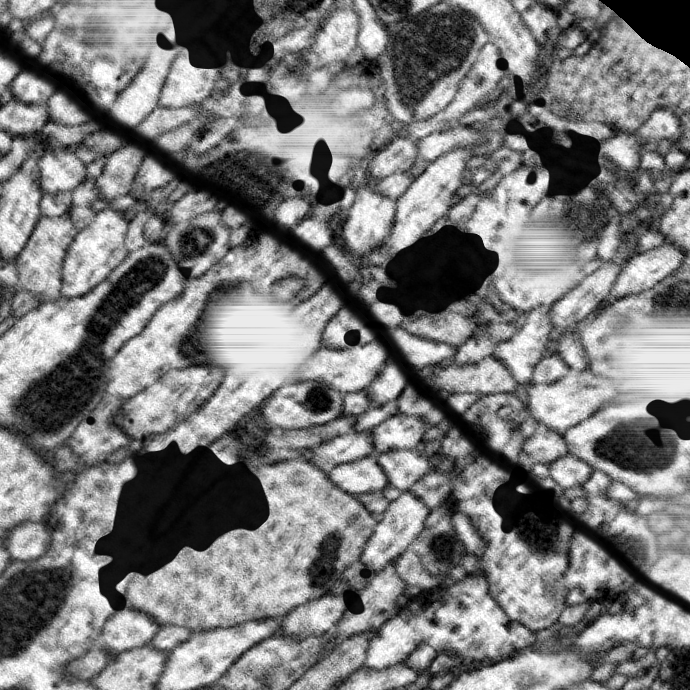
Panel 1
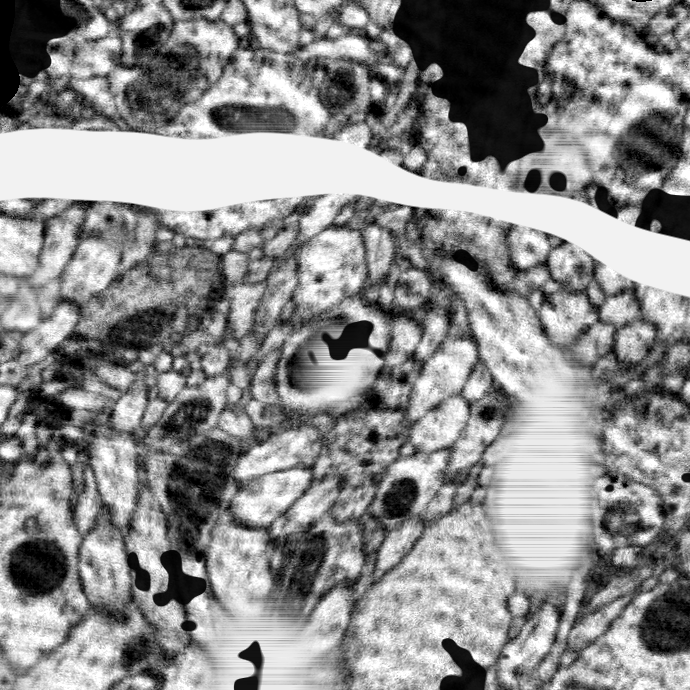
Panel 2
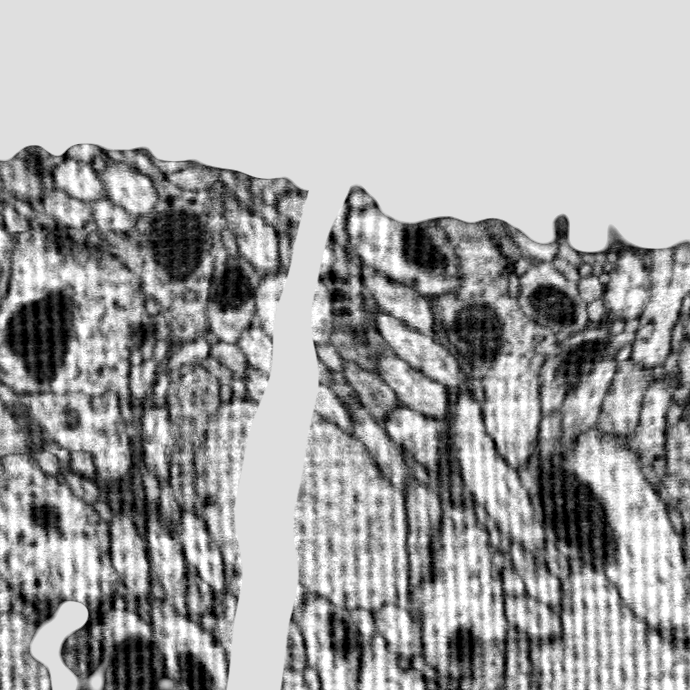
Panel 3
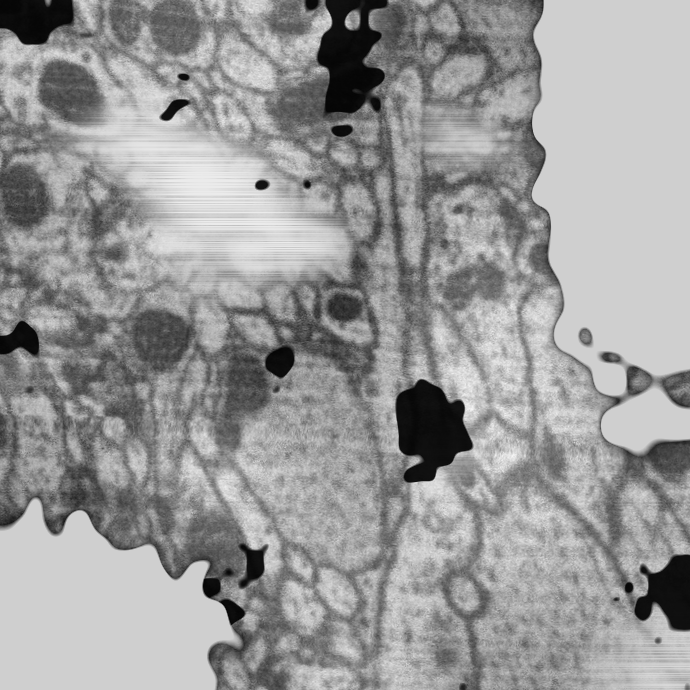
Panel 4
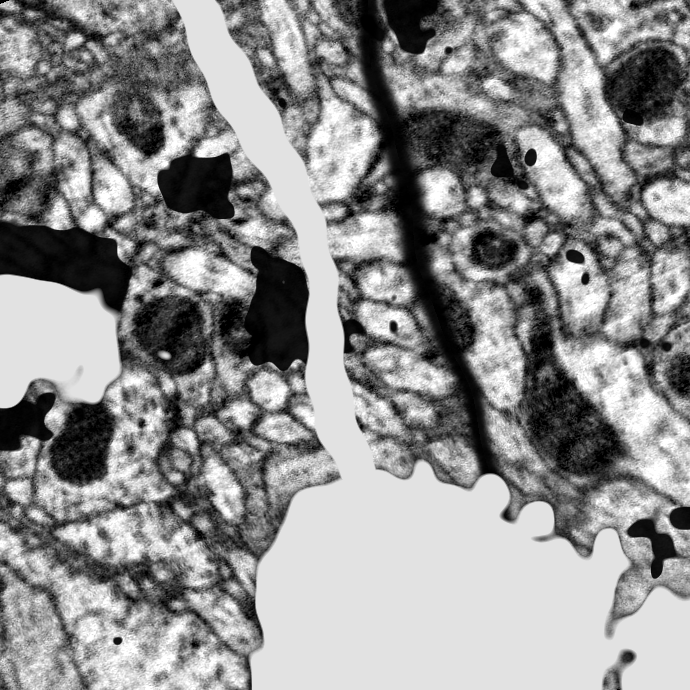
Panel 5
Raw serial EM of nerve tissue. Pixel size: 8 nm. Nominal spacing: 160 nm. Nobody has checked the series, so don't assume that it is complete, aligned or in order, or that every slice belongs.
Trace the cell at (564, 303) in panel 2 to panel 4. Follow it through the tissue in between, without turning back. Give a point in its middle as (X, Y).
(162, 104)

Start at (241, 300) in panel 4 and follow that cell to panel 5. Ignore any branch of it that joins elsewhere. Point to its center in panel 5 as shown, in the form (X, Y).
(240, 411)

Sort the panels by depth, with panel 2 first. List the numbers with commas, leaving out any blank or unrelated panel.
2, 3, 5, 1, 4

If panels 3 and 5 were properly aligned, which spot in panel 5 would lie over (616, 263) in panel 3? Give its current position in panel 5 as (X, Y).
(554, 196)

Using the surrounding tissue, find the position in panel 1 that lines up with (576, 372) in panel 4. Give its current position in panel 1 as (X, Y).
(109, 306)

